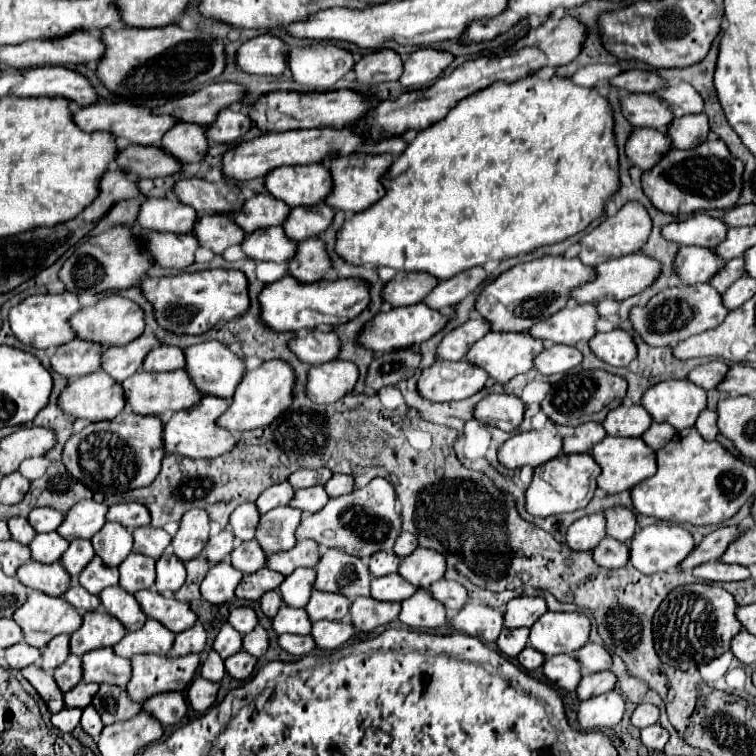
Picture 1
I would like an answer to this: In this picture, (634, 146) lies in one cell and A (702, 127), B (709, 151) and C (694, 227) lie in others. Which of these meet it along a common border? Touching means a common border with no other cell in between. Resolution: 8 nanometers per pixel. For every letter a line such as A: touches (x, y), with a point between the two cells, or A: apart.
A: touches (669, 138)
B: touches (657, 161)
C: apart

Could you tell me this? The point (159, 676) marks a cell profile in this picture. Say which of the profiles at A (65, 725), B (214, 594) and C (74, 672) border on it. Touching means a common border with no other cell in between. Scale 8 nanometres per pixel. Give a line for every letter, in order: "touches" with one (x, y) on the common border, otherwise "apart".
A: apart
B: apart
C: apart

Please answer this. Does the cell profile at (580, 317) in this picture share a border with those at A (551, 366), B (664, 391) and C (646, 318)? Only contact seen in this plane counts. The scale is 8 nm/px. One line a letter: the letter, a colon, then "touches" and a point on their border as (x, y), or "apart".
A: touches (560, 344)
B: apart
C: apart

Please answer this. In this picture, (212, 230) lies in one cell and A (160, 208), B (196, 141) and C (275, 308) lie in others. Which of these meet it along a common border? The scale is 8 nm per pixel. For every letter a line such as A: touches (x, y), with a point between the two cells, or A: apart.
A: touches (194, 224)
B: apart
C: apart

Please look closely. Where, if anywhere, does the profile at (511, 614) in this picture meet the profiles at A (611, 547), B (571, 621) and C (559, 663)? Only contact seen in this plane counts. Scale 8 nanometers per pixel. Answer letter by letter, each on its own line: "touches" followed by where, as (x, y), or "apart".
A: apart
B: touches (538, 619)
C: apart

